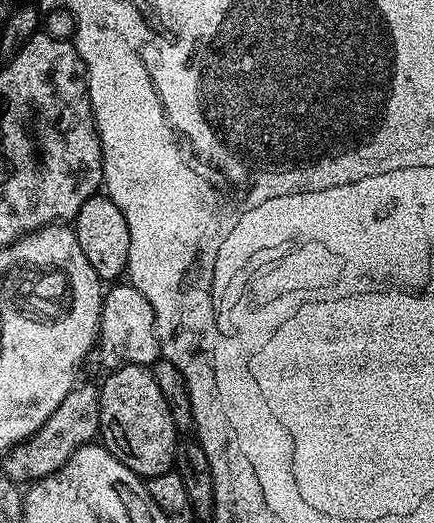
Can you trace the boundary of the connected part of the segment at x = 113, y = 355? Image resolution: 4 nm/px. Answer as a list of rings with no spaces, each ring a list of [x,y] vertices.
[[[122,284],[111,285],[102,300],[102,319],[98,325],[96,354],[102,357],[107,371],[116,370],[119,366],[153,367],[160,357],[160,351],[152,304],[148,304],[146,297],[135,286],[118,285]]]

